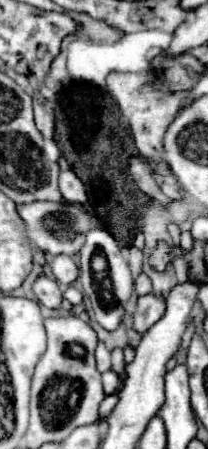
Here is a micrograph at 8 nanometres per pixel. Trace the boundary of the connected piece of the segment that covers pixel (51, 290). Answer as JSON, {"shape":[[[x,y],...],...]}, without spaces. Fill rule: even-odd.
{"shape":[[[40,275],[34,285],[34,295],[38,297],[38,301],[50,309],[58,309],[60,307],[60,301],[62,301],[62,291],[58,287],[58,283],[46,275]]]}

